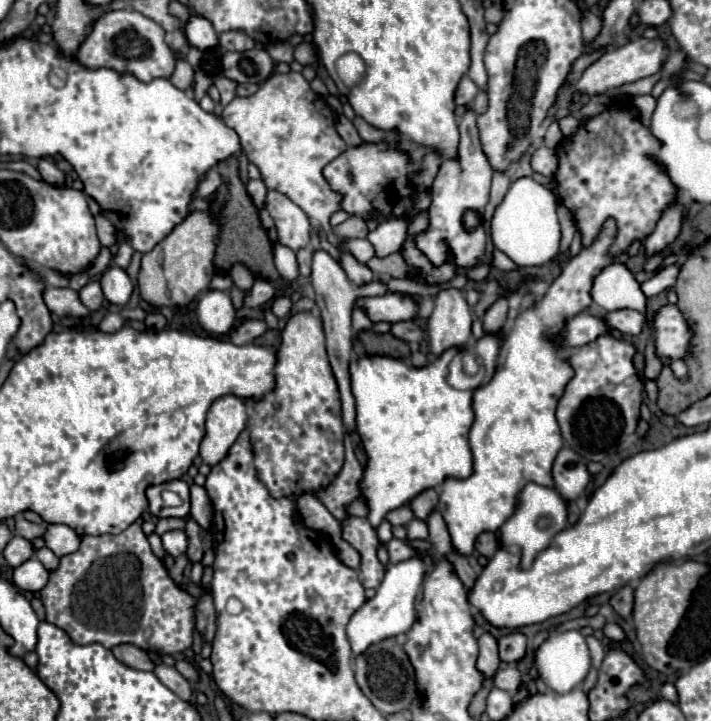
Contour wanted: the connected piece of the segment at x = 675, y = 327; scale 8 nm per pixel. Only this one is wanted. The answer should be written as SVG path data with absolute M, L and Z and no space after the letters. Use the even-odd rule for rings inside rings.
M674 304L664 306L656 314L652 328L654 328L658 358L674 358L676 360L676 358L684 358L688 354L690 324L678 306L674 306Z

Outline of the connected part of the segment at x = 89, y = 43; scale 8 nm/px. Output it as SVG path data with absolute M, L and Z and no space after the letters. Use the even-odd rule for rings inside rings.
M110 10L106 12L96 24L94 30L88 34L86 42L78 50L78 62L84 68L98 70L98 68L112 68L118 74L130 72L142 82L150 82L154 78L170 78L174 72L174 52L164 40L164 30L144 14L136 10Z

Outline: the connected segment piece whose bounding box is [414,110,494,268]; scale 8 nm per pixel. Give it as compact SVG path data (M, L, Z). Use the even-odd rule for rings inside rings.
M472 110L466 112L458 128L460 128L458 160L444 160L440 164L440 170L430 188L432 204L428 208L428 228L414 236L414 244L434 266L442 266L452 260L458 268L474 268L484 260L486 254L486 232L482 216L484 206L488 204L490 180L494 170L482 152L476 128L476 114ZM468 210L480 218L480 224L472 230L464 226L464 214Z

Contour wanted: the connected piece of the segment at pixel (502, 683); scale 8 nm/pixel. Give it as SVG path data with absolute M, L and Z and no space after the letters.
M508 666L506 670L496 672L496 680L494 680L496 688L514 694L514 692L518 692L520 684L522 684L522 672L516 666Z

